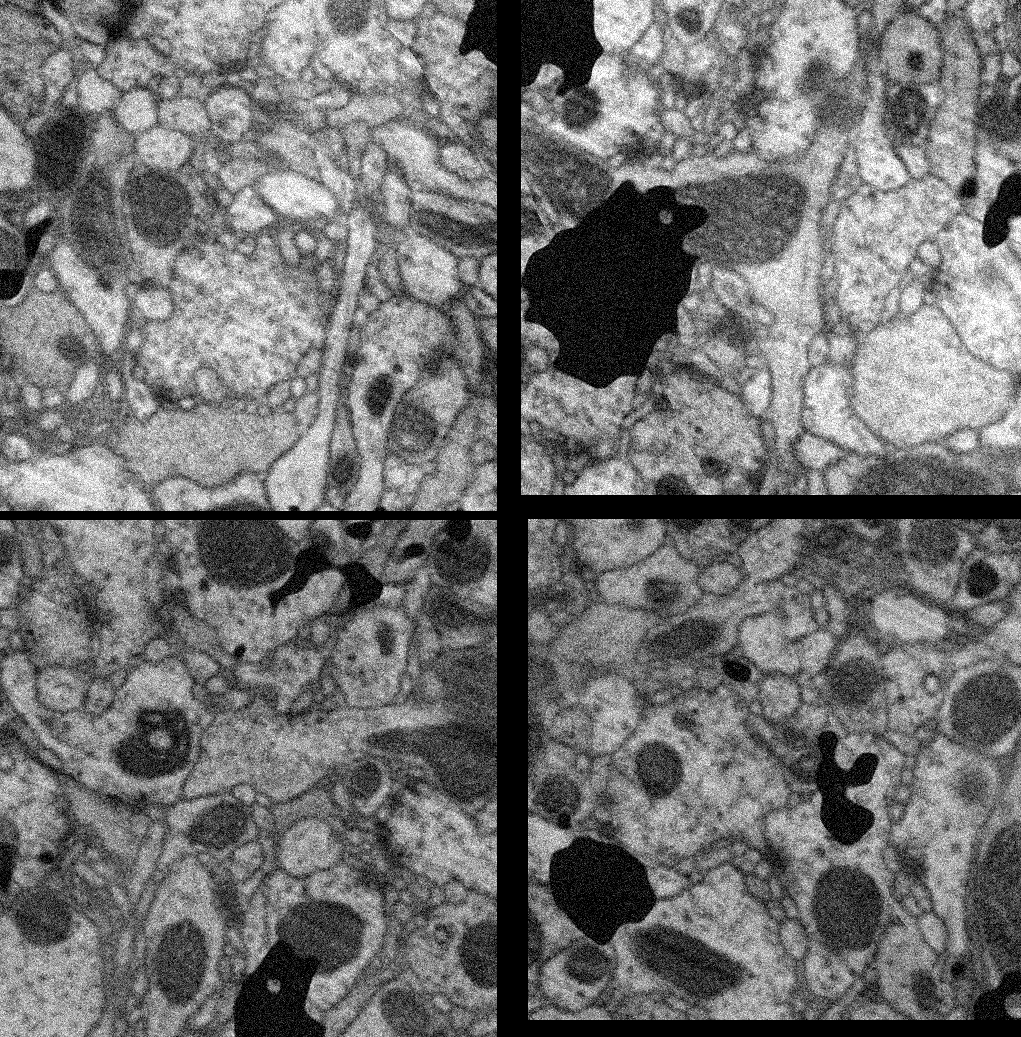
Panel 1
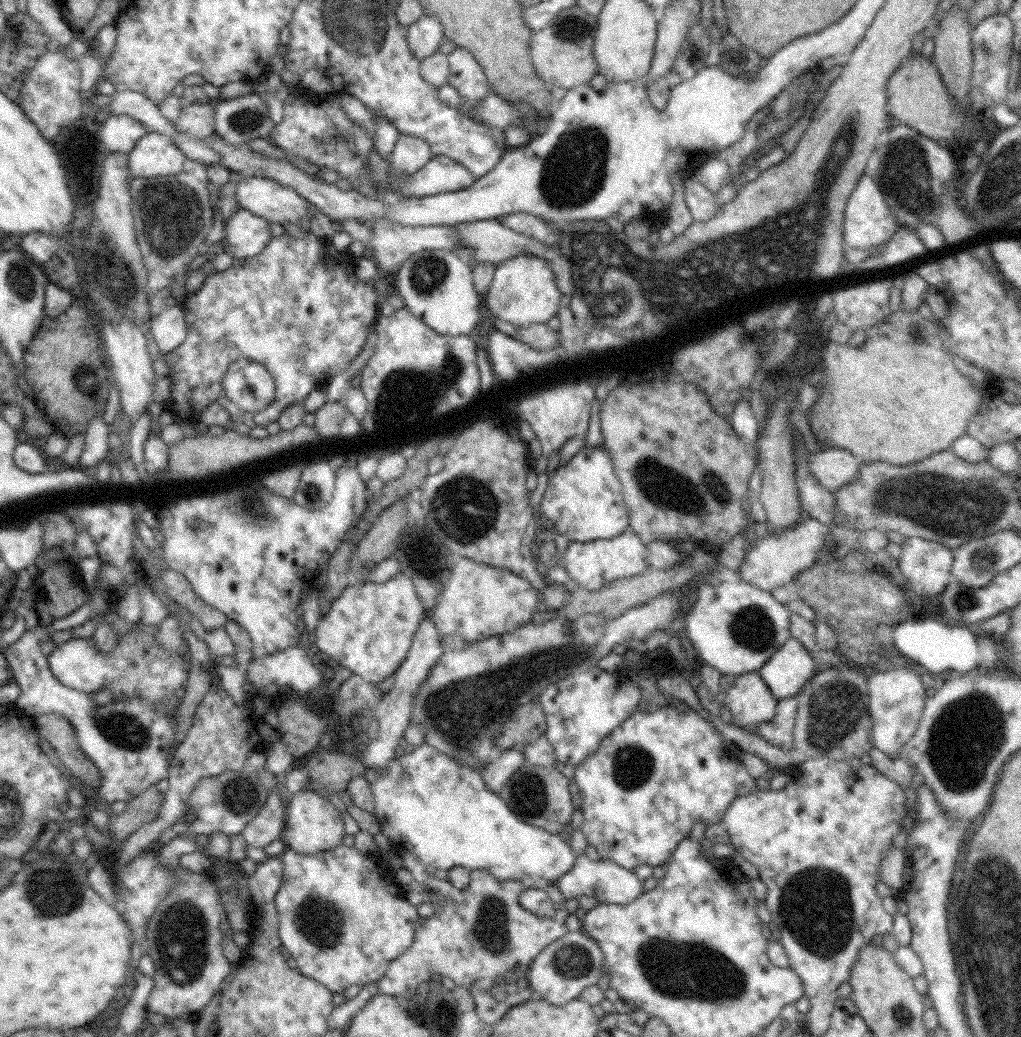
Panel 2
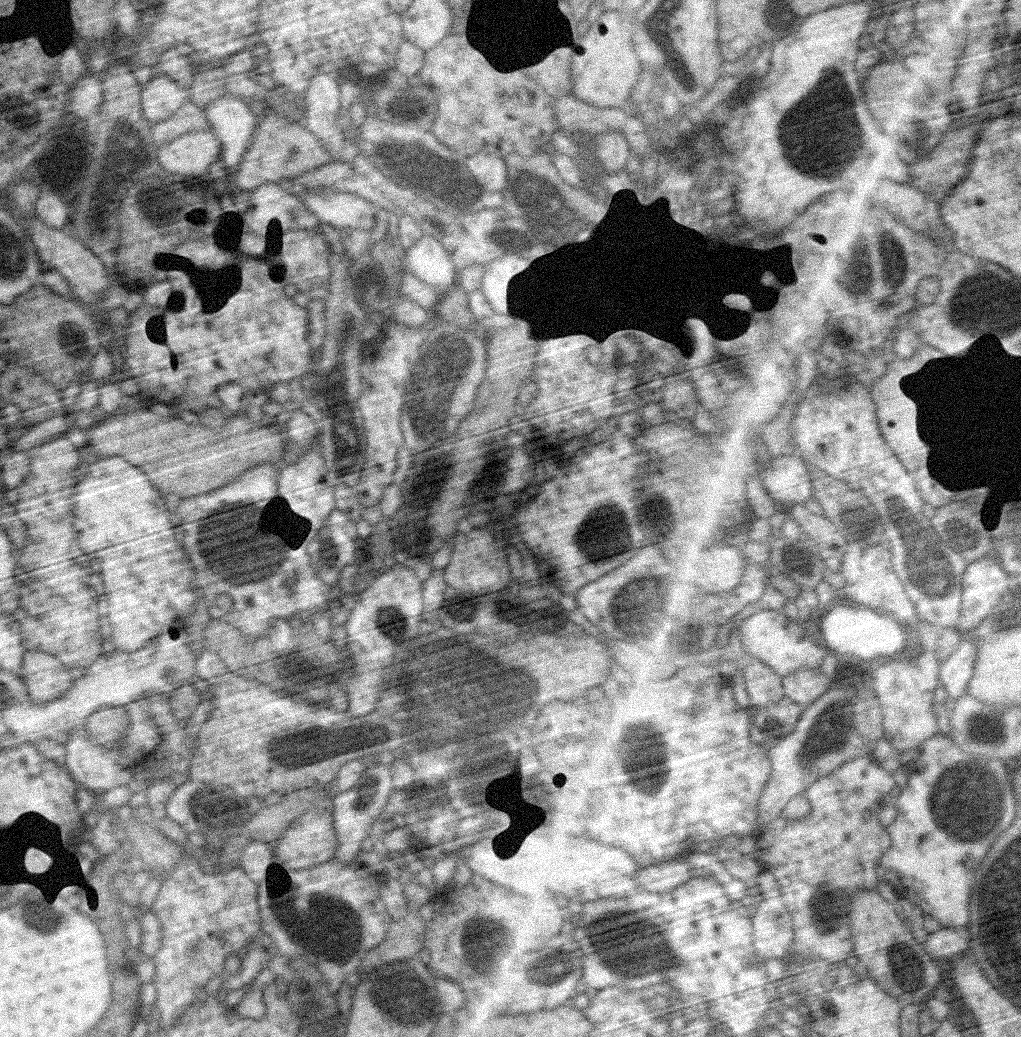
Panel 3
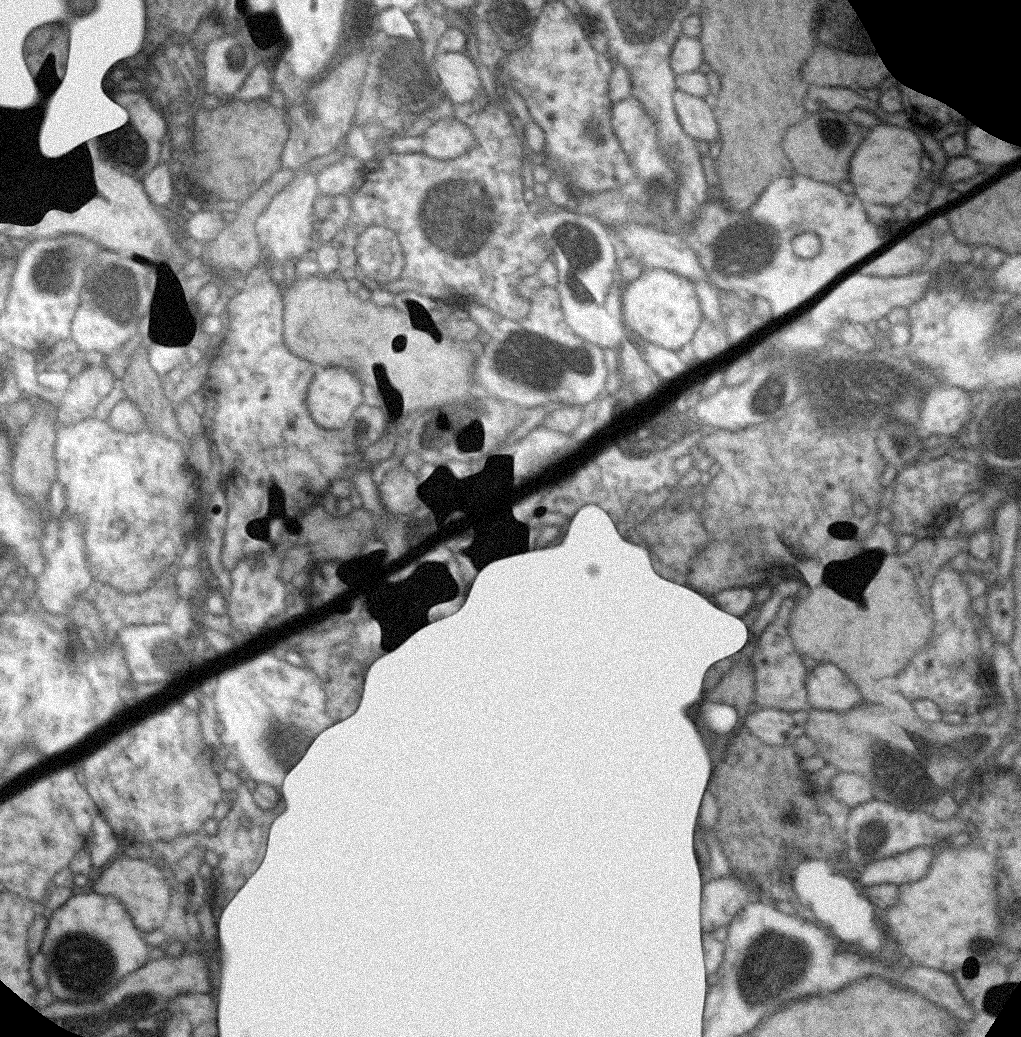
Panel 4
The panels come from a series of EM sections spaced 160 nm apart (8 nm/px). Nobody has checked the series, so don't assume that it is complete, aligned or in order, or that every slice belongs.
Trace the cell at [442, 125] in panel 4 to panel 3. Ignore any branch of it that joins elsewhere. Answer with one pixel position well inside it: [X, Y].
[272, 210]

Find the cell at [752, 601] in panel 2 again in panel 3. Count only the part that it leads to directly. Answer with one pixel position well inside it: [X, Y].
[771, 637]

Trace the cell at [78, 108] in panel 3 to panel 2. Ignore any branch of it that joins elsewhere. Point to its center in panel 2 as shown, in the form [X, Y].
[609, 152]

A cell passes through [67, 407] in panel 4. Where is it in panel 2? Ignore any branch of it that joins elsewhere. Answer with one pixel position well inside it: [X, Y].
[58, 592]

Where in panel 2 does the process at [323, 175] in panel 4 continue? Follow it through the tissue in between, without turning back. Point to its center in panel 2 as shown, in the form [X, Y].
[167, 330]

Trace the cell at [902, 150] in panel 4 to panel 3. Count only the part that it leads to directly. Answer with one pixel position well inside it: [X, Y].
[605, 70]

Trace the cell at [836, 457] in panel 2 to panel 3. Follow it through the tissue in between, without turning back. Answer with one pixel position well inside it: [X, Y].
[788, 481]

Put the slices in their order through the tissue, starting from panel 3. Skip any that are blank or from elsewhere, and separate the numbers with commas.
3, 1, 2, 4

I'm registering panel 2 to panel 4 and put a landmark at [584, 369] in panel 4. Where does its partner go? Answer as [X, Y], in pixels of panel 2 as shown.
[463, 367]

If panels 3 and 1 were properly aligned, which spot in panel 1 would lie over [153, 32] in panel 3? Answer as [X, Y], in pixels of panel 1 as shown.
[150, 29]

